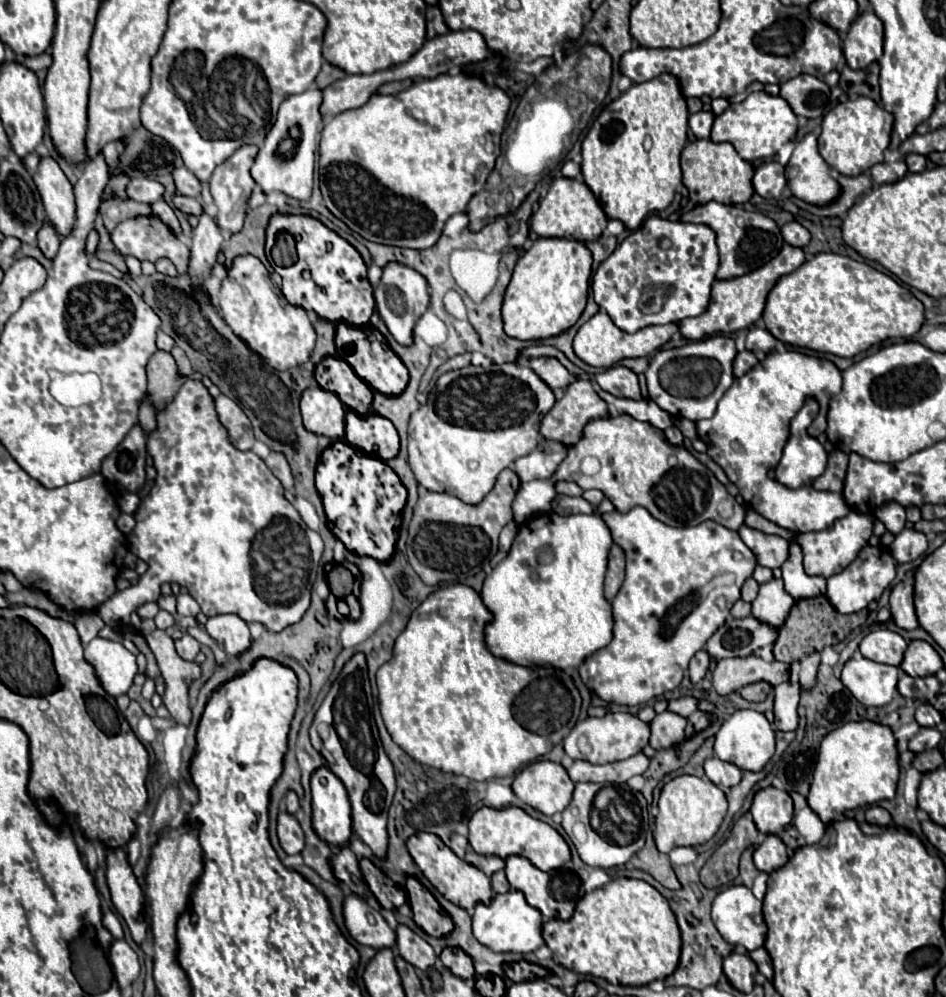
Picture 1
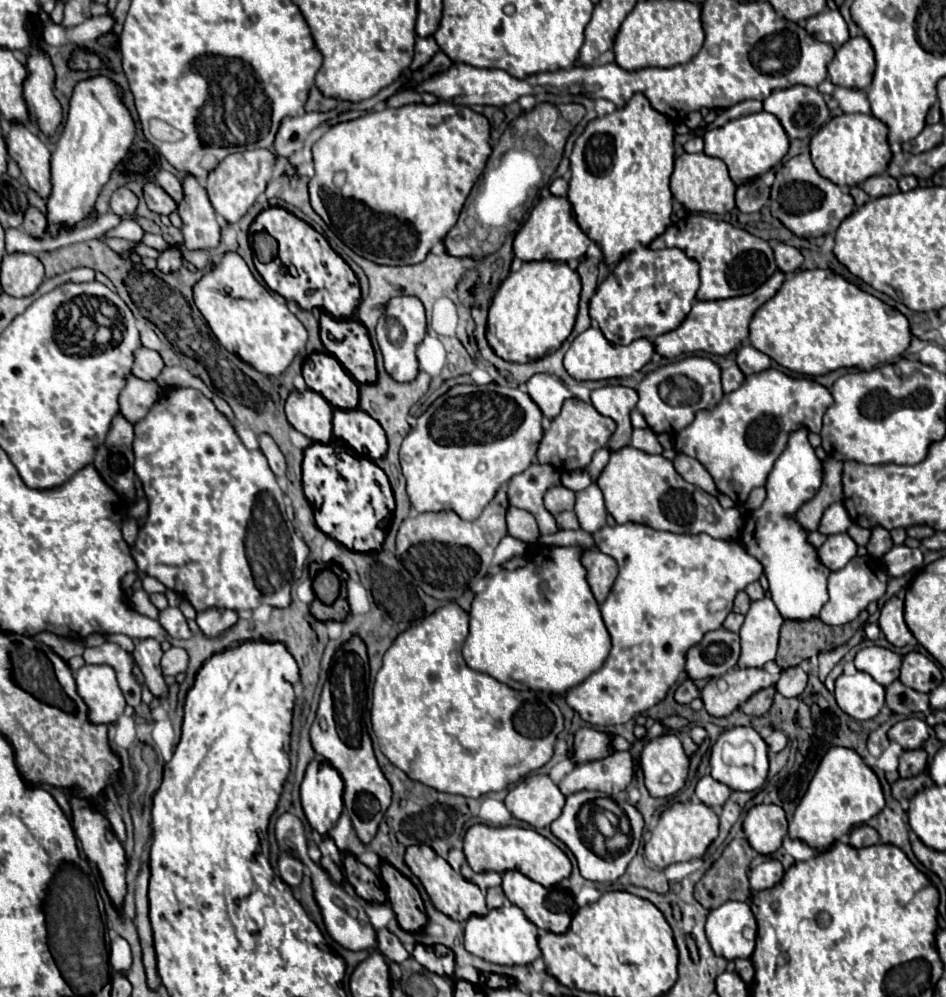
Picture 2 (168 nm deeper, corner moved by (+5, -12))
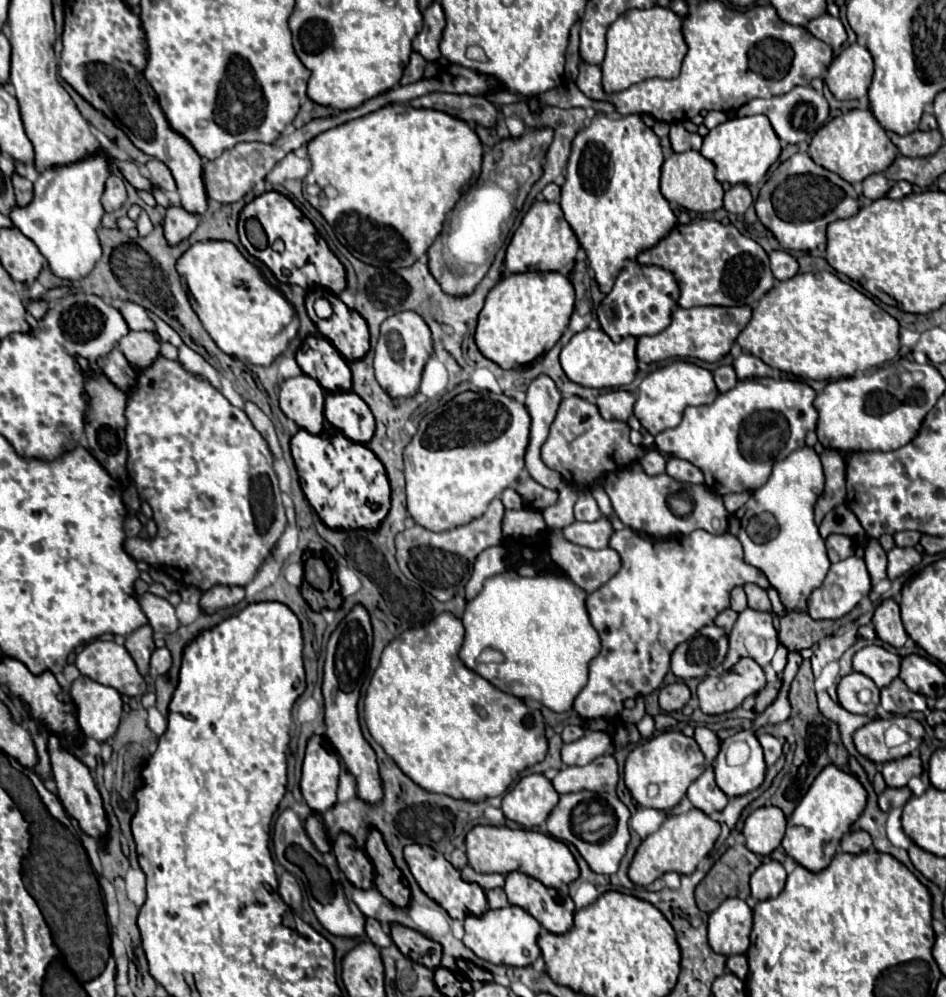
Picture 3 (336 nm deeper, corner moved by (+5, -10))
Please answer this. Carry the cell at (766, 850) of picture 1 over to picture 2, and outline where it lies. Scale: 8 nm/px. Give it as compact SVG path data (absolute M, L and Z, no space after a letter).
M766 860L750 870L750 886L754 892L776 886L784 876L784 868L778 860Z

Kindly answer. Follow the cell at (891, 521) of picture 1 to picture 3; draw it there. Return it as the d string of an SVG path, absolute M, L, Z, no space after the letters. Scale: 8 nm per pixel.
M870 538L868 546L866 546L864 560L866 560L868 572L872 574L872 584L886 578L886 552L884 552L882 544L876 538Z

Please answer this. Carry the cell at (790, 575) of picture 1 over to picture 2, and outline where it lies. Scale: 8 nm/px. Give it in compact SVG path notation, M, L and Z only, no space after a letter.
M806 428L792 432L786 450L780 454L774 470L768 476L766 500L758 510L746 514L740 534L740 542L746 552L762 562L772 600L782 618L788 620L816 618L820 608L828 602L826 580L830 576L830 570L820 564L816 548L808 542L808 532L794 518L796 508L808 502L822 484L822 462L816 458L806 434Z

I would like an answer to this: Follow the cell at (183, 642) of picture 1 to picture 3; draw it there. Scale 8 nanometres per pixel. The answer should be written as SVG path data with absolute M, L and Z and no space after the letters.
M158 648L152 652L152 660L150 660L150 676L154 678L156 674L166 674L172 666L172 654L168 648Z

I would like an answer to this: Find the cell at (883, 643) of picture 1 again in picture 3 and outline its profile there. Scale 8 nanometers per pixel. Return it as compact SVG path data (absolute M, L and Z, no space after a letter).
M866 646L854 654L854 670L870 676L878 688L888 686L900 672L902 658L882 646Z

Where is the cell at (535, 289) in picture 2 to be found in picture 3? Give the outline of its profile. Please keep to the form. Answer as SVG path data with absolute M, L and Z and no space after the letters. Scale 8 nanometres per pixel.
M530 270L504 276L486 296L478 316L476 344L478 350L502 368L528 364L548 352L568 328L574 312L574 286L560 272Z

